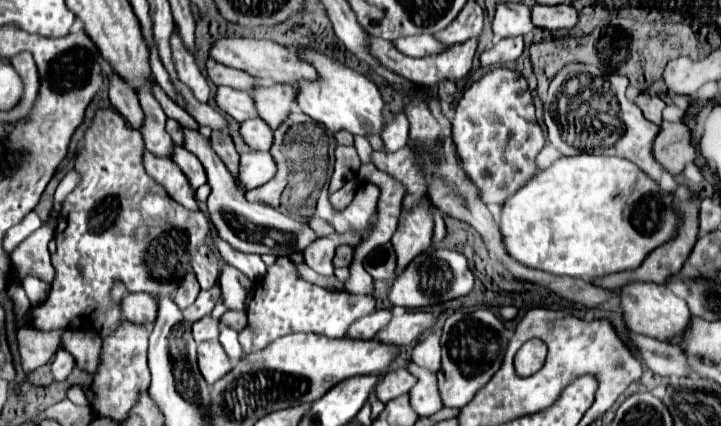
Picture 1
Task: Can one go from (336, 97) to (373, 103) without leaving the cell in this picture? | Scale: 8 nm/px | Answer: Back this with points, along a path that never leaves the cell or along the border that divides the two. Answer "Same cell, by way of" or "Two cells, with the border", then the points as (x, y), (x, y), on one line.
Same cell, by way of (355, 100)

